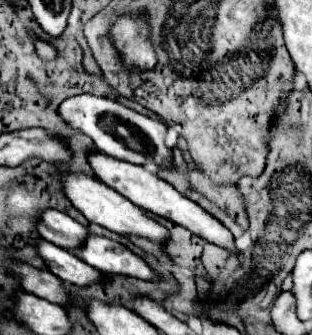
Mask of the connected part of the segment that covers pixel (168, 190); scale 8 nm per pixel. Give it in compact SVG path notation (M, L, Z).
M92 153L88 157L96 177L106 183L108 187L116 189L120 195L124 195L128 201L132 201L134 205L138 205L140 209L144 211L150 211L158 217L164 217L164 219L170 219L172 223L176 225L182 225L186 227L188 231L192 231L194 235L206 239L208 243L214 243L230 253L238 253L236 245L234 245L234 235L230 233L228 227L224 227L212 213L208 213L206 209L202 209L198 203L190 201L188 197L184 197L182 193L178 193L170 183L166 183L164 179L160 179L158 175L146 171L144 167L138 167L138 165L132 165L132 163L126 163L126 161L120 161L120 159L114 159L114 157L108 157L104 153Z

